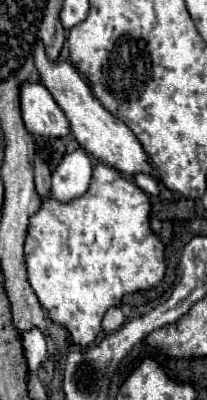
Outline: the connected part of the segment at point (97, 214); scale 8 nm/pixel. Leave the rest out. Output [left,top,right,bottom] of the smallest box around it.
[25,163,165,347]

